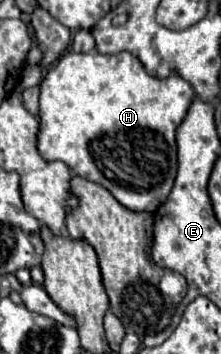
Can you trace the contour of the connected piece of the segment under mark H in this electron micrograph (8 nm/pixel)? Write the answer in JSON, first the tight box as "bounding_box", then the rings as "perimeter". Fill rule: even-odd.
{"bounding_box":[38,51,196,211],"perimeter":[[[92,51],[92,53],[64,53],[54,65],[48,67],[48,73],[46,77],[42,79],[40,83],[40,133],[38,133],[38,151],[40,155],[46,159],[46,161],[64,161],[74,175],[80,175],[84,179],[90,179],[94,183],[100,183],[102,187],[106,187],[124,207],[132,209],[132,211],[156,211],[168,197],[172,185],[174,185],[174,179],[176,179],[176,129],[178,125],[184,121],[192,101],[196,97],[196,91],[194,87],[190,87],[188,81],[184,81],[182,77],[178,75],[170,75],[166,79],[156,79],[152,75],[146,73],[146,69],[142,67],[140,59],[134,57],[132,53],[128,51],[122,51],[122,53],[114,53],[114,55],[102,55],[98,51]]]}

